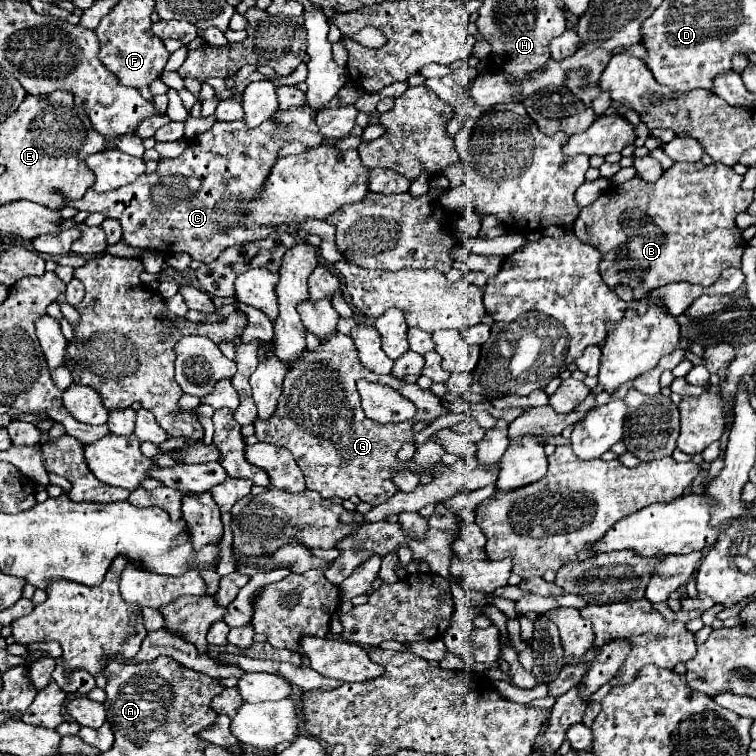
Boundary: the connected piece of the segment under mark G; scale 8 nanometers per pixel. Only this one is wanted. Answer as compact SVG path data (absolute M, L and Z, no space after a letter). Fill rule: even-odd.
M335 332L335 336L321 340L315 350L307 350L299 356L297 362L291 364L275 414L269 420L257 418L253 426L257 440L283 446L293 454L309 490L319 492L323 498L337 496L349 500L351 496L357 496L361 502L377 506L393 496L393 492L397 492L397 486L391 482L391 472L397 468L409 468L417 474L429 472L431 476L437 476L443 470L445 464L435 464L425 470L413 464L413 460L401 464L397 460L397 450L405 442L413 442L415 422L433 422L439 414L445 412L447 410L441 406L441 400L431 390L421 390L417 384L397 380L391 374L381 376L367 370L357 358L353 340L341 332ZM359 378L395 388L417 406L415 418L399 424L379 424L369 420L361 408L359 392L355 386Z

